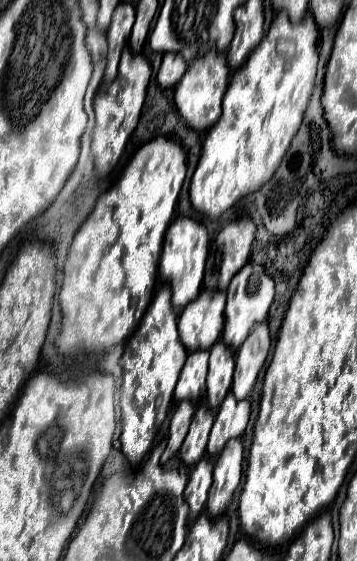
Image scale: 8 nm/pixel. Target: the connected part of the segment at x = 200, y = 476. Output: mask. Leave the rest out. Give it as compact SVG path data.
M205 455L189 473L189 483L185 489L185 501L189 505L189 519L193 521L201 511L205 511L207 493L213 477L213 459Z

